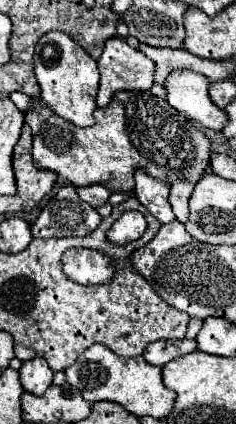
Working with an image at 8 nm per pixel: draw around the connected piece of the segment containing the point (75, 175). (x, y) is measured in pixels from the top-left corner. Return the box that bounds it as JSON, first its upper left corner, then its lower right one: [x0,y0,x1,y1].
[24,92,208,192]

